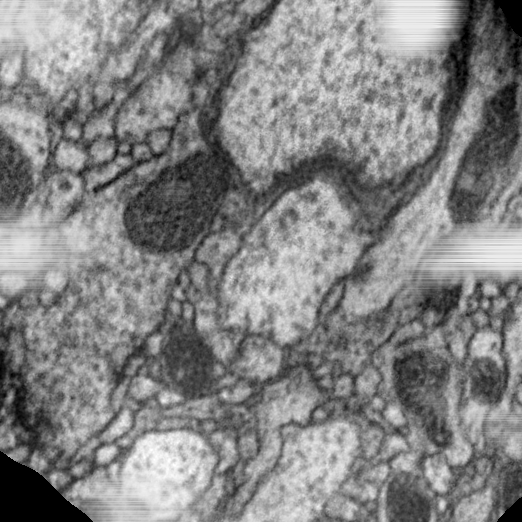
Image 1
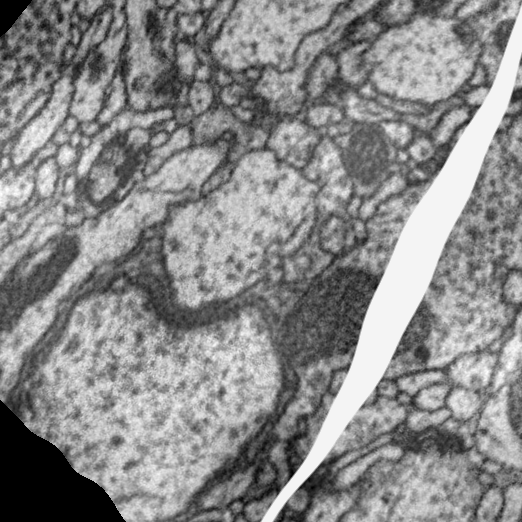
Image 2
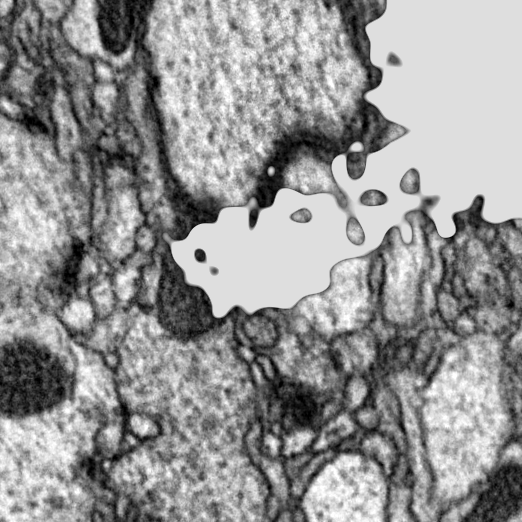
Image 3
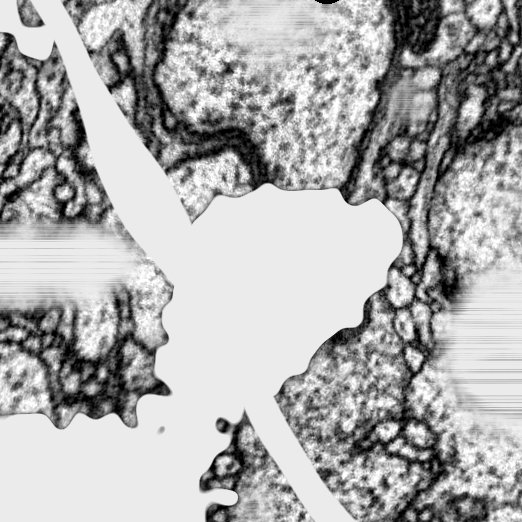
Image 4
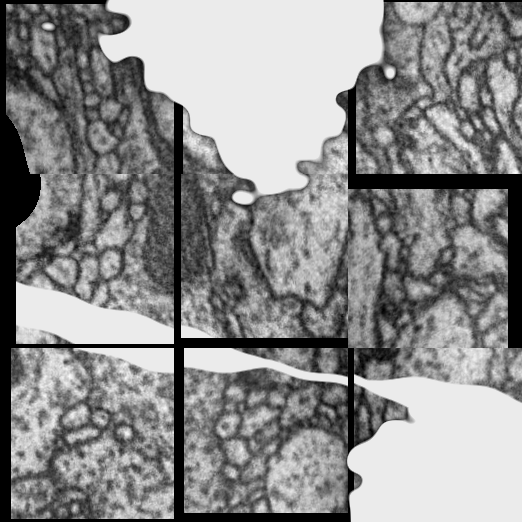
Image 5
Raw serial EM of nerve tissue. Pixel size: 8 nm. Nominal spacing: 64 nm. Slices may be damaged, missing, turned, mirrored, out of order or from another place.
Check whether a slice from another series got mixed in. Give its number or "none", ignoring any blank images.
none

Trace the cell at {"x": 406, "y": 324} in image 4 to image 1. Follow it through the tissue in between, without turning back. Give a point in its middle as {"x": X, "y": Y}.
{"x": 65, "y": 190}

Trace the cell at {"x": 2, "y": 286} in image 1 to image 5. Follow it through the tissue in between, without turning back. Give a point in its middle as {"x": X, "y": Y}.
{"x": 79, "y": 417}

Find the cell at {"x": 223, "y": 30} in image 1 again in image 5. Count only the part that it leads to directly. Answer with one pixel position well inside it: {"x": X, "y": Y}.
{"x": 110, "y": 110}

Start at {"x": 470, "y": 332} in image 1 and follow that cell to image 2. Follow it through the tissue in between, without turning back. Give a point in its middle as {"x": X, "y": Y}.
{"x": 115, "y": 99}

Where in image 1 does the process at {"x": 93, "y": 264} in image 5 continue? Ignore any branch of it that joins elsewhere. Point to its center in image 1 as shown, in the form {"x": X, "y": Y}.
{"x": 102, "y": 150}

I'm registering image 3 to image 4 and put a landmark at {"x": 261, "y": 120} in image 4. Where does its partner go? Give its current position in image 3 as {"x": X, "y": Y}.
{"x": 266, "y": 115}

